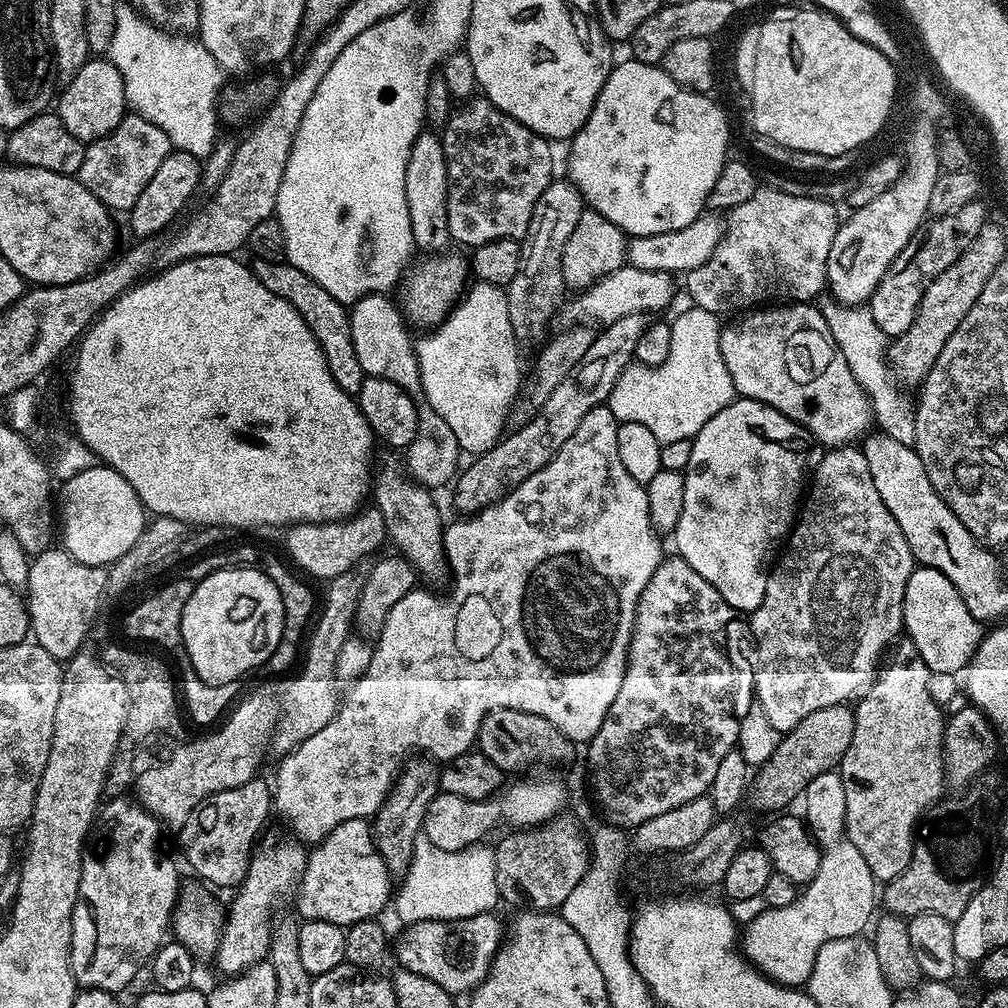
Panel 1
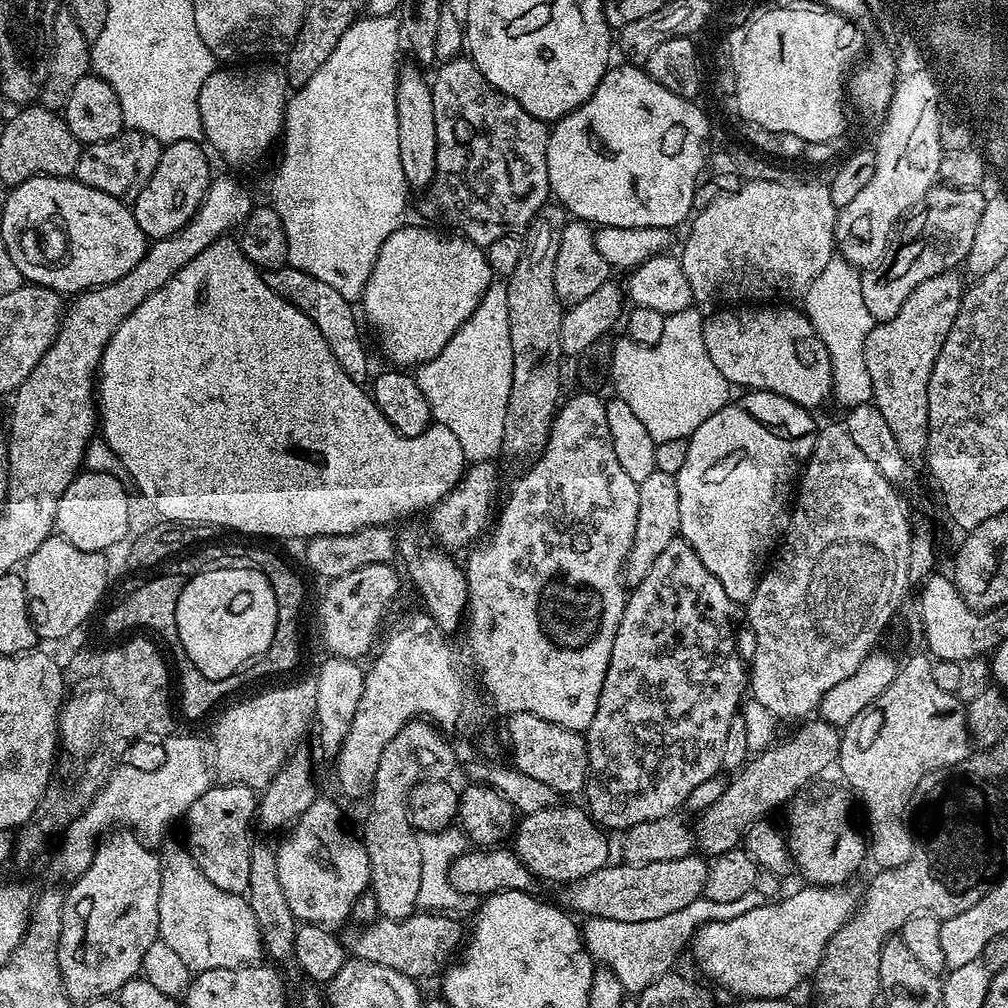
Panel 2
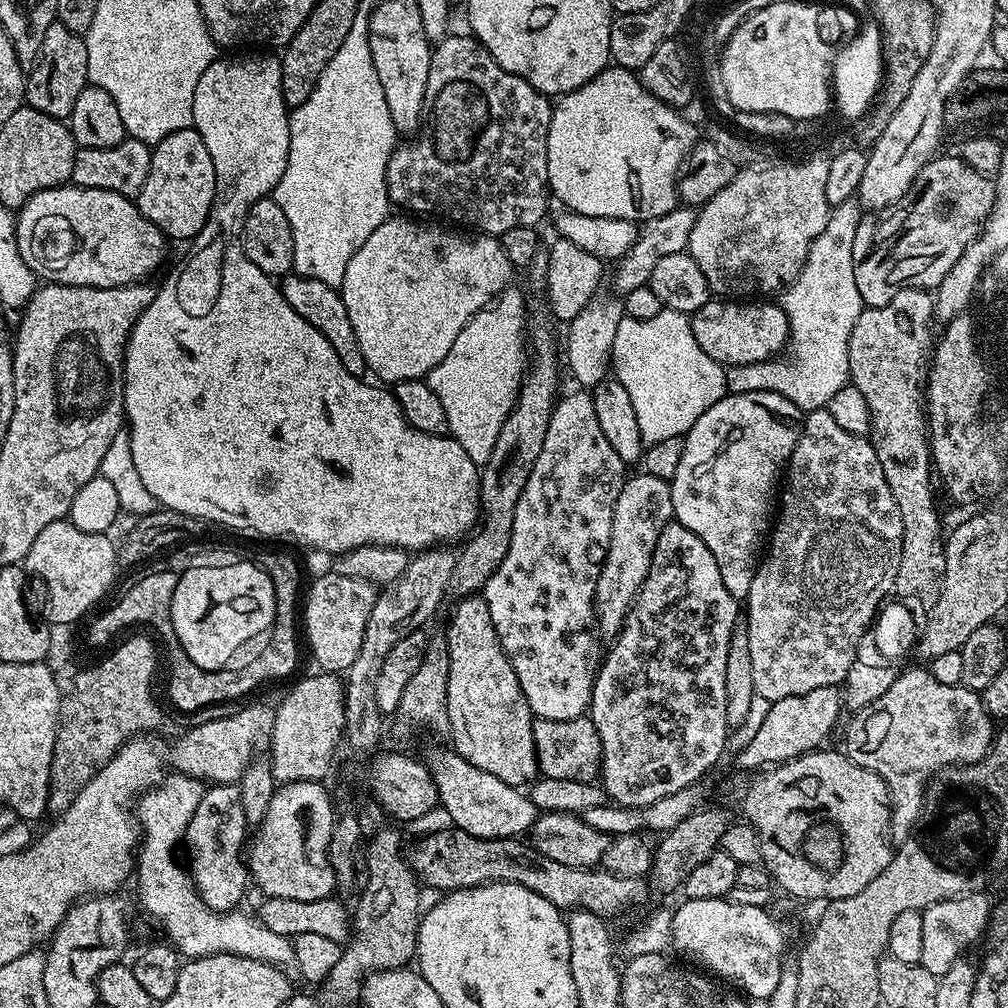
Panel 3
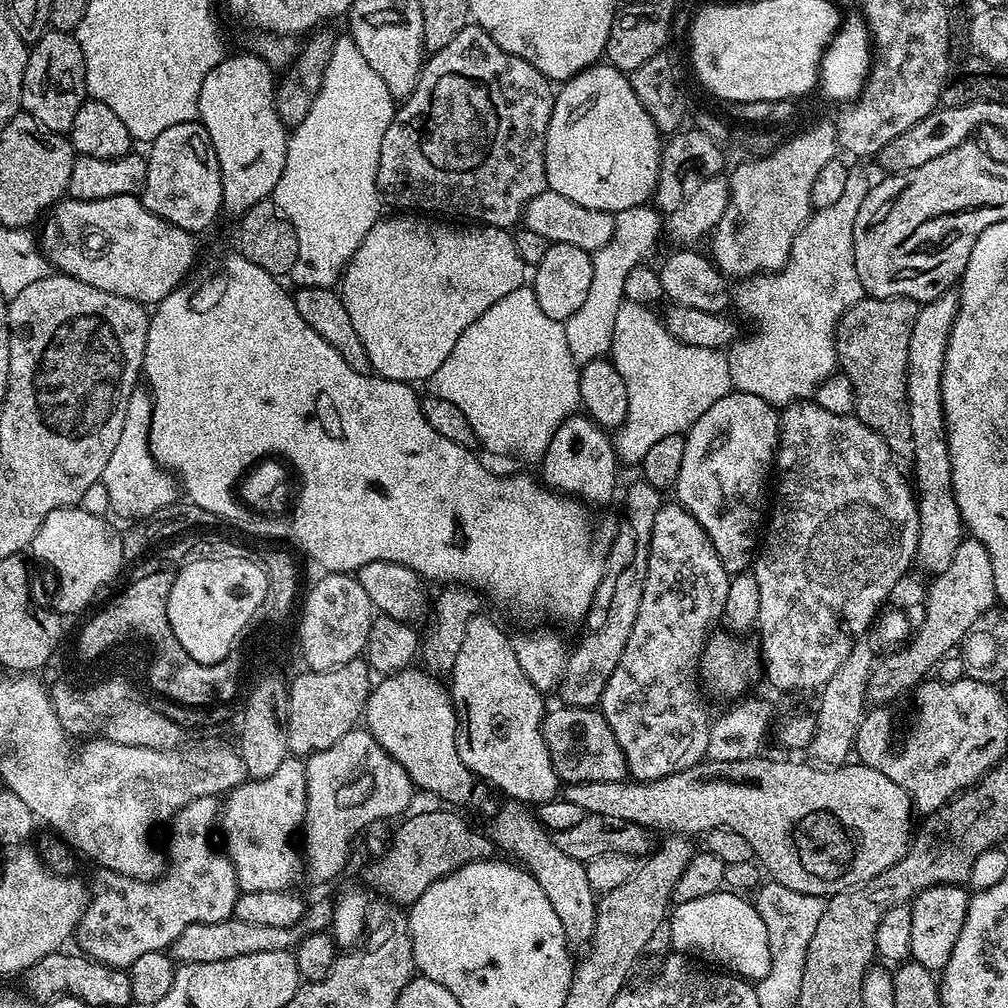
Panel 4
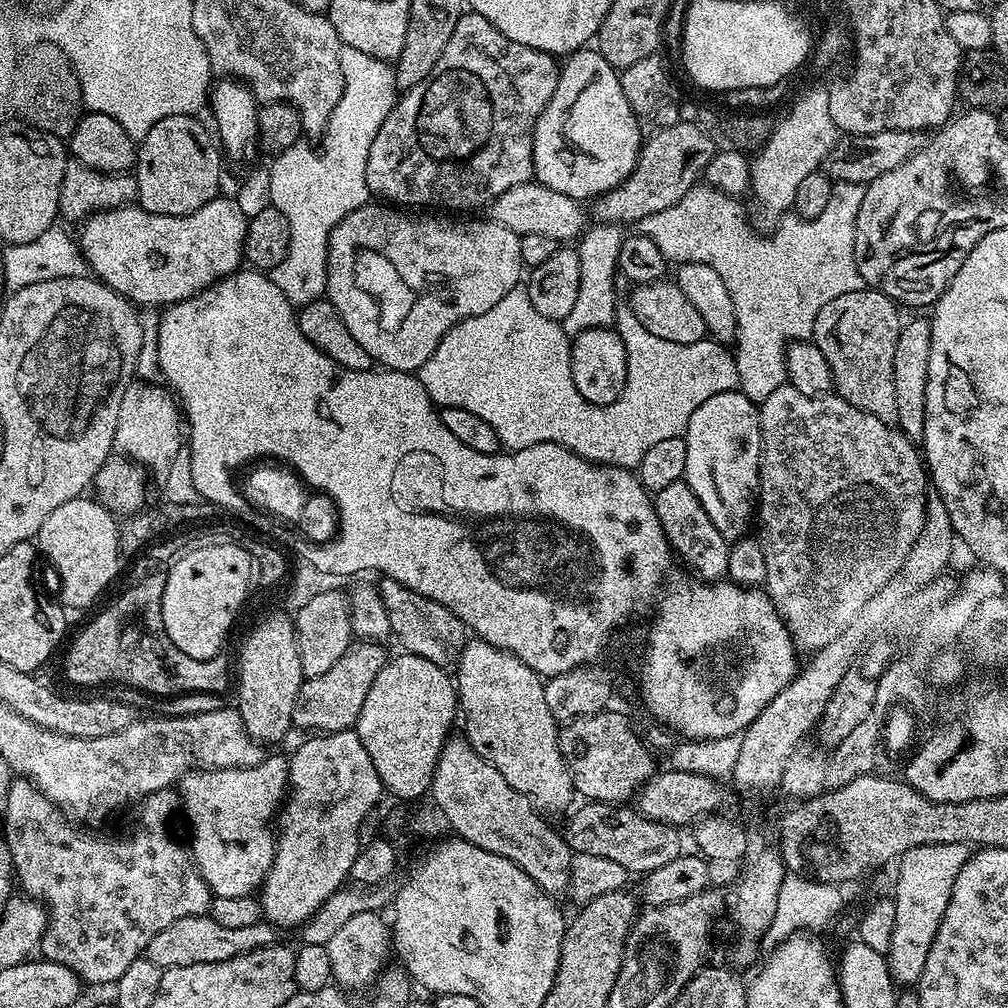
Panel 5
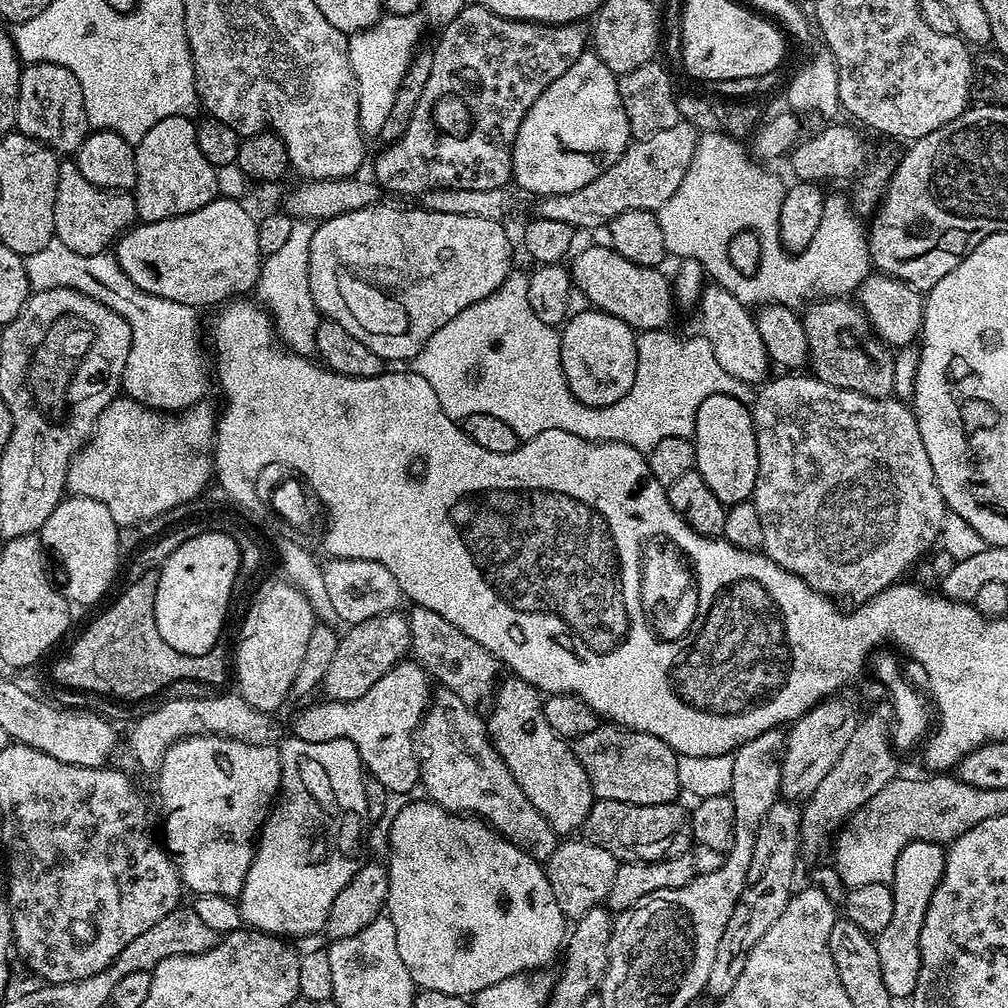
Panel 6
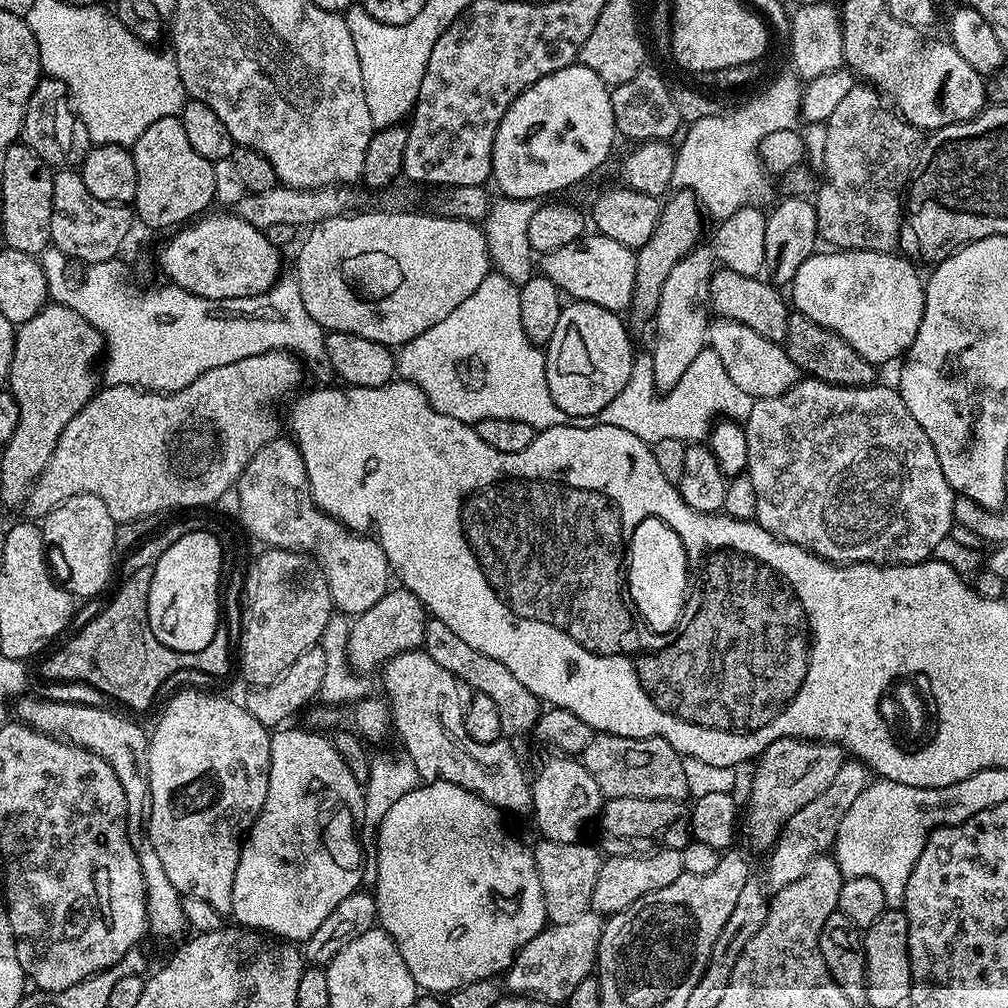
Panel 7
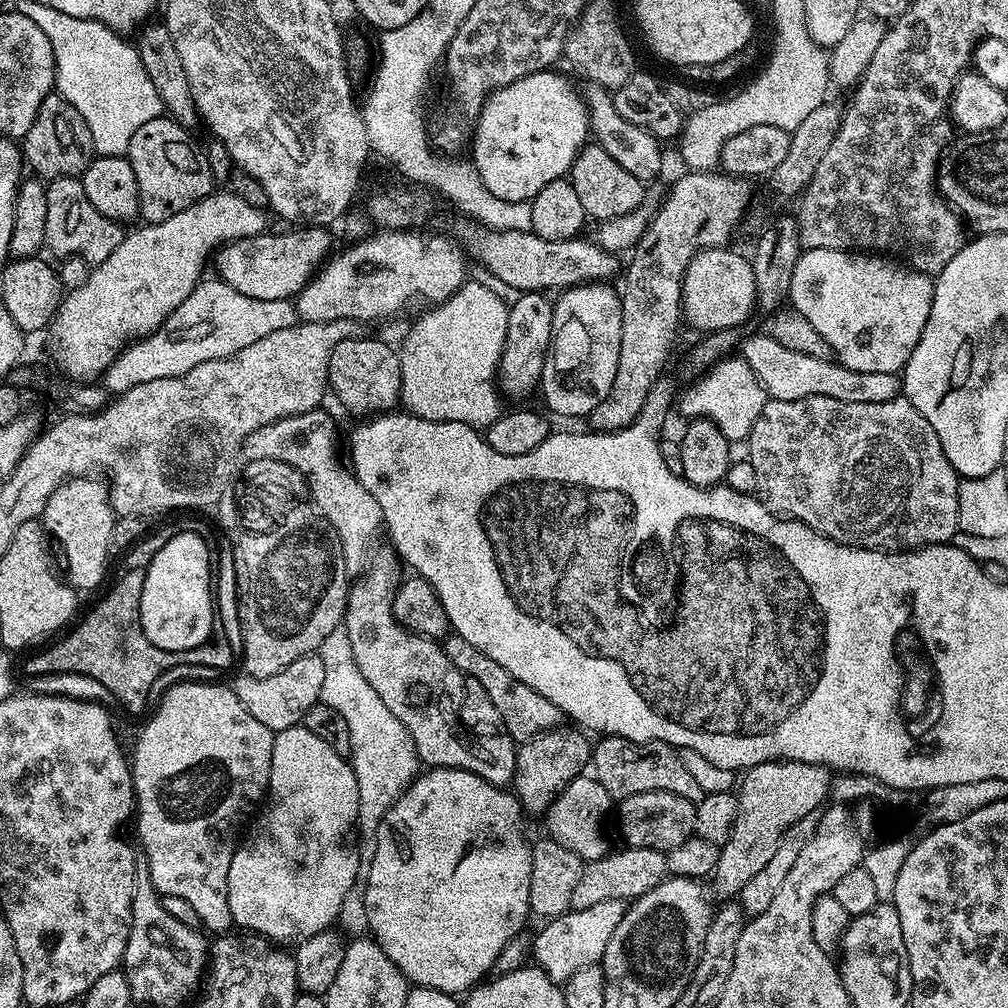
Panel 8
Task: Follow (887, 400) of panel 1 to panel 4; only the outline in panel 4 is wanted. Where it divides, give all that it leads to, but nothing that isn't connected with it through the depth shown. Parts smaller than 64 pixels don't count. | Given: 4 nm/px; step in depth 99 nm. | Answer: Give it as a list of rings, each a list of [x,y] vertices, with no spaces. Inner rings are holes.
[[[849,171],[842,198],[826,210],[826,214],[809,216],[806,230],[801,230],[794,238],[792,249],[784,267],[775,274],[750,276],[739,281],[734,288],[734,308],[756,323],[756,329],[748,340],[737,339],[727,349],[730,366],[730,382],[735,391],[742,394],[755,394],[773,406],[787,406],[804,402],[815,393],[816,388],[827,376],[837,371],[836,363],[836,324],[850,306],[865,295],[858,270],[854,266],[854,218],[858,209],[866,202],[870,179],[864,172]]]

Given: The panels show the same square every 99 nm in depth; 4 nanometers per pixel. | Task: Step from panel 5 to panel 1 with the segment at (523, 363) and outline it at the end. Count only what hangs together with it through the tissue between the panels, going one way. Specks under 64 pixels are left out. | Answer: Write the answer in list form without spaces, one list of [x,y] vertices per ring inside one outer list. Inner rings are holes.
[[[476,280],[448,317],[425,332],[428,333],[421,340],[415,341],[425,401],[438,414],[438,418],[444,419],[454,438],[458,438],[461,453],[479,454],[490,450],[505,435],[504,423],[509,423],[512,403],[522,387],[520,352],[516,349],[518,341],[510,326],[507,291],[499,284]],[[695,306],[681,314],[677,320],[671,321],[672,337],[670,338],[670,354],[666,362],[662,362],[656,368],[635,362],[629,364],[632,370],[632,422],[642,422],[642,426],[650,429],[650,434],[658,438],[661,444],[666,442],[678,442],[679,440],[691,440],[722,410],[727,404],[737,399],[736,387],[730,378],[730,370],[726,370],[726,362],[722,362],[722,350],[720,349],[721,321],[713,313]]]

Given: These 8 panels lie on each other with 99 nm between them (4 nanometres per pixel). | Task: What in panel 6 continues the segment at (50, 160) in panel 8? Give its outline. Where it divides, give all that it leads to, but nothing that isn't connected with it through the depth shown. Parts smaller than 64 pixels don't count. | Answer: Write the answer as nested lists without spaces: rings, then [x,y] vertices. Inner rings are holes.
[[[38,60],[21,67],[15,131],[42,142],[57,154],[74,154],[80,149],[88,137],[90,125],[86,118],[82,86],[78,86],[78,78],[74,78],[66,66]]]

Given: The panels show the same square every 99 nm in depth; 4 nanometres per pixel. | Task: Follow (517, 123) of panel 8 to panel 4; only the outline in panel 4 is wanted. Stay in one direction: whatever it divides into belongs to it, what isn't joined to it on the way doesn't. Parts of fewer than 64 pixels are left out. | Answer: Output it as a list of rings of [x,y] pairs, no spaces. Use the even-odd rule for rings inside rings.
[[[597,62],[583,68],[578,74],[563,81],[555,93],[554,110],[546,130],[546,178],[551,191],[578,202],[590,210],[613,214],[631,208],[643,209],[653,199],[660,169],[662,133],[654,126],[650,114],[642,110],[638,94],[634,94],[632,81],[612,64]]]

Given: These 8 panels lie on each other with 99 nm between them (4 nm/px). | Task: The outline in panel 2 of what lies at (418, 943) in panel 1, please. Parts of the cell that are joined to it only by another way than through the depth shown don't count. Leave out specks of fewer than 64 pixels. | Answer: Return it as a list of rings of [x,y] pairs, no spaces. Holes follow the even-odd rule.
[[[420,910],[407,916],[405,920],[379,918],[363,927],[349,926],[350,928],[342,932],[344,947],[358,960],[374,962],[378,966],[390,966],[413,978],[432,976],[436,971],[437,973],[441,971],[445,963],[444,955],[452,951],[455,953],[466,936],[465,929],[464,932],[460,929],[459,922],[451,920],[448,916],[451,915]],[[440,963],[442,963],[441,968]]]

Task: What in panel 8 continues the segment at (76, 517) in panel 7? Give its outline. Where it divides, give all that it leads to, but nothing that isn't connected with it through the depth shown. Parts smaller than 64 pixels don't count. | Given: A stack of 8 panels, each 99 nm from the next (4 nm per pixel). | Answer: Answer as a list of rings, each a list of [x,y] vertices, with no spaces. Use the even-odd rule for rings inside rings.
[[[77,476],[50,494],[42,523],[49,537],[55,543],[57,540],[64,551],[64,564],[68,567],[66,580],[73,589],[96,588],[103,582],[104,571],[110,563],[108,543],[113,519],[112,493],[103,479]]]

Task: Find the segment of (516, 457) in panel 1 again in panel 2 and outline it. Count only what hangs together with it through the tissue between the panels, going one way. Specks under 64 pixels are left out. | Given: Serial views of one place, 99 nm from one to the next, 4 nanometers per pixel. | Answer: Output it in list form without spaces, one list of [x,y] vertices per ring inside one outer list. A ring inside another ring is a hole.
[[[477,460],[469,463],[467,467],[465,467],[464,475],[460,477],[459,482],[454,484],[451,490],[430,509],[430,515],[427,519],[429,518],[428,524],[432,527],[433,538],[431,537],[431,539],[435,541],[439,547],[443,548],[445,552],[457,554],[456,552],[462,551],[461,553],[463,553],[465,549],[477,539],[477,537],[475,538],[476,532],[482,531],[481,533],[483,533],[485,529],[489,527],[490,516],[488,520],[488,514],[492,510],[492,499],[496,496],[496,487],[500,484],[500,472],[495,468],[496,466],[497,465],[491,460]]]

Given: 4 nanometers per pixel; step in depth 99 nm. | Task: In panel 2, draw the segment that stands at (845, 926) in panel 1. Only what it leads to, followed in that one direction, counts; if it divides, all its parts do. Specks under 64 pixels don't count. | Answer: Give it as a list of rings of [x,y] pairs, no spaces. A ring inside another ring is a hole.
[[[820,885],[804,888],[790,896],[767,902],[741,916],[726,921],[707,922],[695,929],[690,942],[699,968],[712,980],[745,999],[785,999],[794,988],[815,973],[829,939],[849,920],[855,912],[858,900],[851,887],[836,885],[824,888]]]

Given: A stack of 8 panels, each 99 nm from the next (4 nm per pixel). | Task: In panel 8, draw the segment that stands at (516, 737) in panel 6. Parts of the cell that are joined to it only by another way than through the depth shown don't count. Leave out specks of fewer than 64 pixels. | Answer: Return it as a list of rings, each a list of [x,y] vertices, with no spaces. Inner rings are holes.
[[[578,775],[556,795],[552,805],[548,807],[547,835],[554,842],[566,846],[566,850],[574,850],[574,854],[578,854],[585,862],[602,858],[610,851],[608,836],[604,833],[604,819],[611,808],[613,811],[614,801],[610,794],[606,794],[606,786],[602,786],[591,775]]]

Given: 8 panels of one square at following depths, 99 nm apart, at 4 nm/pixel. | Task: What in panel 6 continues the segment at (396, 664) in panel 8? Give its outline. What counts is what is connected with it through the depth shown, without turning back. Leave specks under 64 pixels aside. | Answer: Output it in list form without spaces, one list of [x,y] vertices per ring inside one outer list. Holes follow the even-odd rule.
[[[441,687],[439,691],[431,697],[431,703],[428,706],[427,712],[423,716],[418,729],[418,757],[420,763],[420,778],[419,783],[424,786],[427,799],[431,800],[434,804],[440,804],[449,811],[457,814],[471,814],[473,816],[479,816],[481,820],[485,820],[486,823],[491,824],[497,832],[500,832],[506,837],[512,844],[517,844],[523,852],[528,852],[532,857],[541,862],[547,862],[550,858],[550,854],[554,854],[556,845],[558,843],[558,834],[550,826],[550,822],[546,822],[546,818],[534,807],[530,802],[530,798],[526,798],[526,794],[522,794],[522,786],[518,786],[518,782],[514,782],[514,774],[510,774],[510,770],[506,766],[506,762],[498,754],[498,750],[492,745],[491,739],[489,739],[488,730],[485,721],[482,716],[479,716],[479,711],[473,710],[469,704],[462,702],[462,698],[458,698],[458,694],[454,694],[450,690],[446,690]]]

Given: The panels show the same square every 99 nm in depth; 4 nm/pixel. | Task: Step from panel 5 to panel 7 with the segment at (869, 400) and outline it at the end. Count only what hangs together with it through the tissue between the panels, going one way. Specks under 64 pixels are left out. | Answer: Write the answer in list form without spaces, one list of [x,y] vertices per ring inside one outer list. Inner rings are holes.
[[[793,311],[789,315],[786,338],[782,343],[792,361],[799,366],[801,373],[809,377],[824,380],[828,384],[843,384],[846,388],[868,386],[877,379],[877,369],[870,362],[866,362],[866,358],[862,358],[862,354],[858,354],[854,346],[850,346],[838,334],[818,326],[800,312]]]

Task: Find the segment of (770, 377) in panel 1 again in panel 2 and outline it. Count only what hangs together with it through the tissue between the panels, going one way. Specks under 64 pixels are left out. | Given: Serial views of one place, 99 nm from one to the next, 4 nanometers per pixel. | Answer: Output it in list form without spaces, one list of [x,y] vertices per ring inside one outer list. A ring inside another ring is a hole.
[[[724,306],[716,312],[712,317],[704,320],[704,329],[702,330],[702,338],[706,342],[706,354],[710,354],[710,362],[714,362],[714,367],[718,370],[718,374],[722,374],[722,378],[726,378],[729,385],[740,387],[740,390],[759,390],[762,392],[773,392],[782,398],[790,398],[790,402],[794,402],[798,406],[809,410],[816,410],[816,407],[832,396],[832,360],[828,356],[824,343],[818,338],[818,334],[814,330],[814,326],[808,321],[807,316],[799,307],[788,308],[792,306]]]

